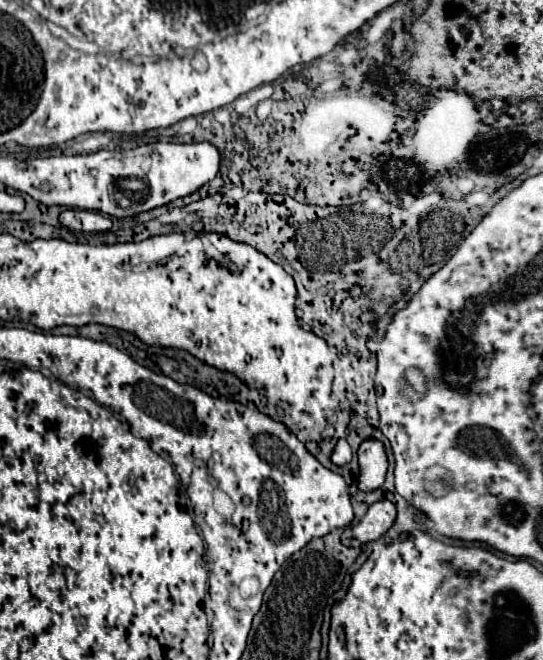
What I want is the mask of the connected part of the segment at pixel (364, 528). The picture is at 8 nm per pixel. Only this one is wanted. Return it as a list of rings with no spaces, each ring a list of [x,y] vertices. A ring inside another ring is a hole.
[[[377,501],[373,503],[365,517],[347,527],[343,533],[341,533],[341,543],[345,547],[359,547],[363,543],[369,543],[369,541],[375,541],[379,539],[395,521],[395,505],[391,501]]]

